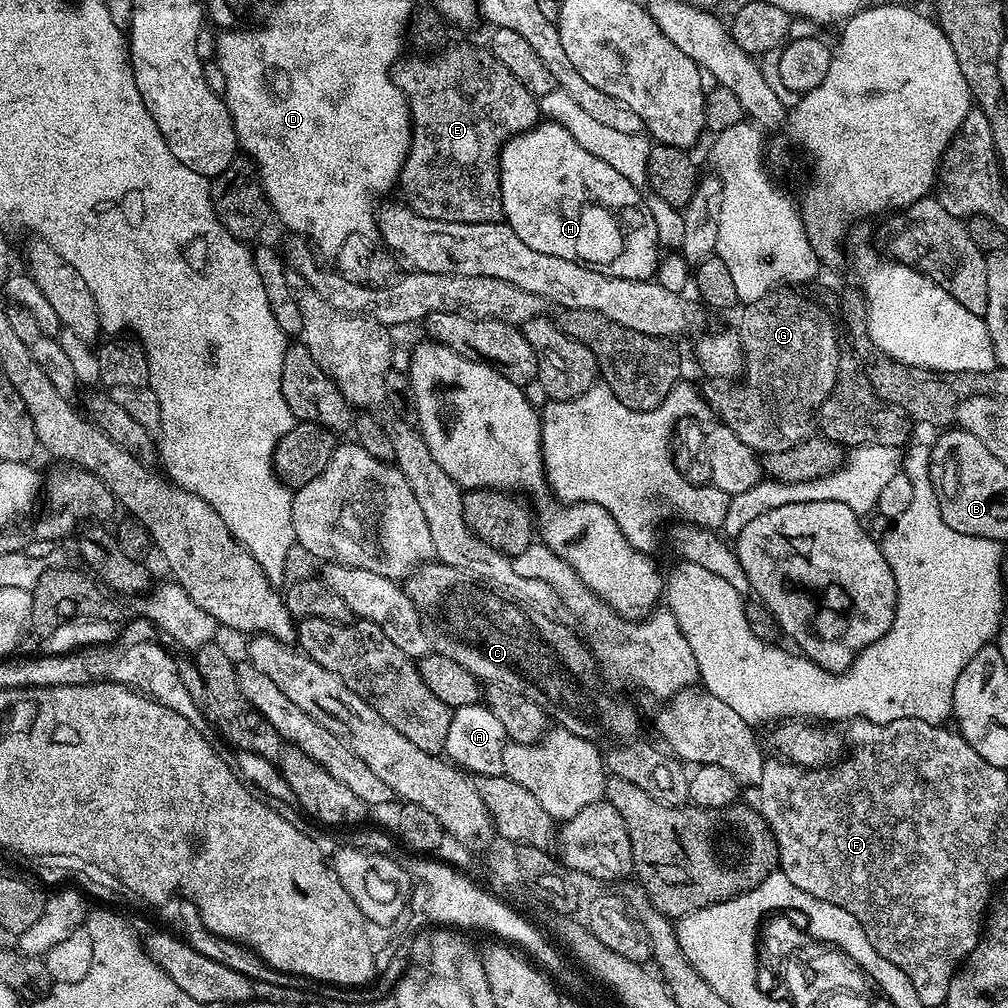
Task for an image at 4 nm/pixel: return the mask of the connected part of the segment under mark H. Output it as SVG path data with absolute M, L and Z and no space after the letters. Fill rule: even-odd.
M540 122L529 132L524 132L521 136L511 136L504 143L504 149L500 152L500 193L504 211L503 223L508 224L510 230L514 230L514 234L518 234L518 238L522 238L522 242L526 242L526 246L530 246L530 250L538 250L538 254L554 254L554 258L566 258L570 262L585 264L588 268L598 270L602 274L610 274L614 278L651 280L657 275L655 273L656 259L659 258L660 252L662 253L662 245L658 238L658 230L654 226L654 218L648 209L648 200L646 196L643 196L645 193L630 182L626 182L626 178L622 178L622 174L618 174L618 170L606 166L606 162L602 162L602 158L594 158L594 154L590 154L590 150L582 150L582 146L578 146L578 142L574 142L574 134L570 134L570 130L566 130L561 124Z

